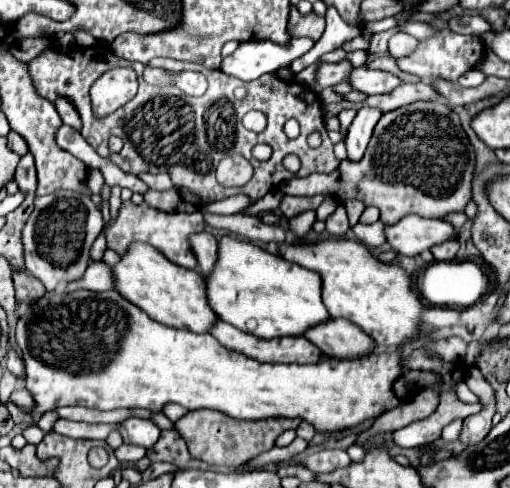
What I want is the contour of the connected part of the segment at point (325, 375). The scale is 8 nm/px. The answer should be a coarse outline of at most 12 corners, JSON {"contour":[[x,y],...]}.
{"contour":[[48,291],[16,345],[32,417],[166,403],[360,425],[418,389],[422,447],[482,403],[416,349],[260,363],[116,291]]}

